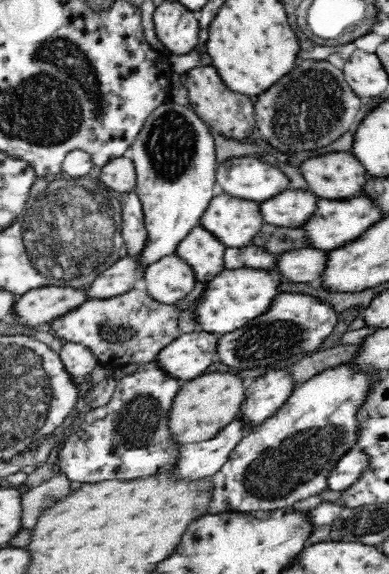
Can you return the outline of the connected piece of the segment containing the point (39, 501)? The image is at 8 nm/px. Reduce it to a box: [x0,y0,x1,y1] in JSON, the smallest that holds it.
[22,471,71,529]

